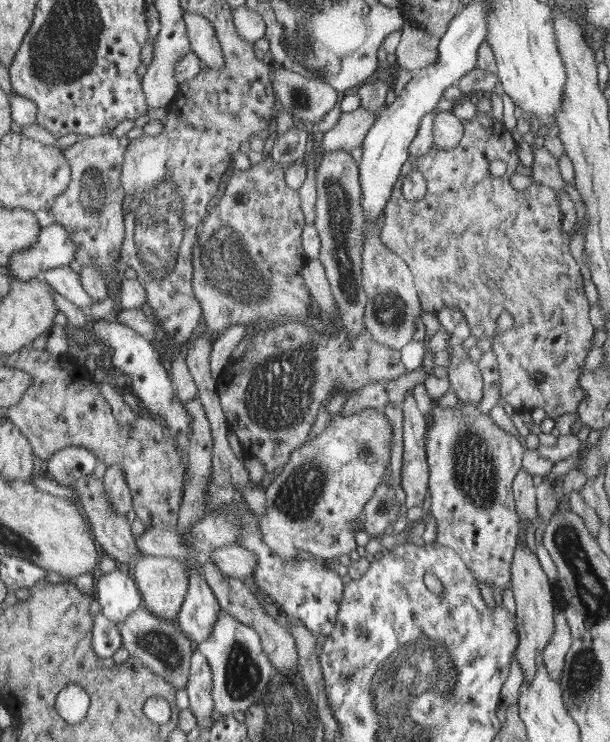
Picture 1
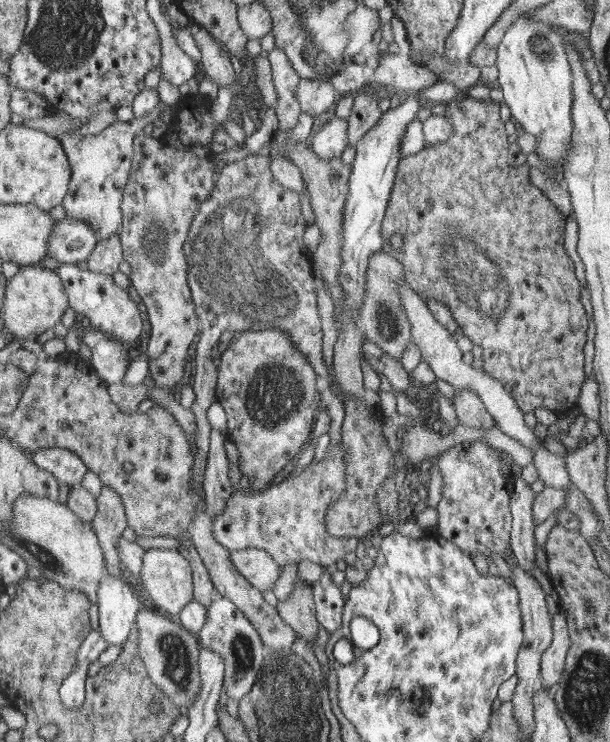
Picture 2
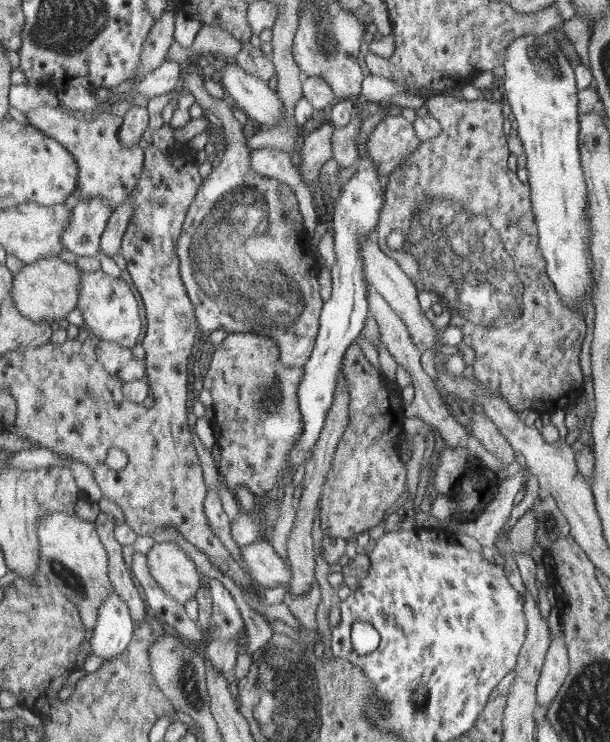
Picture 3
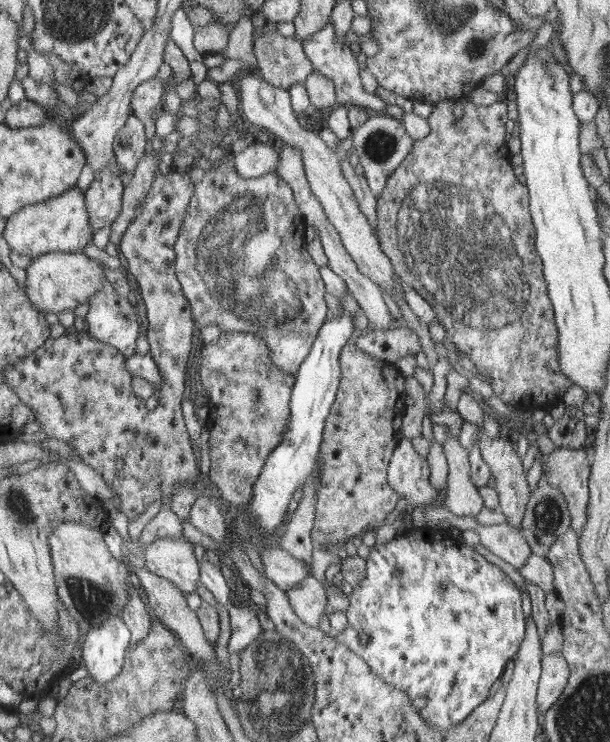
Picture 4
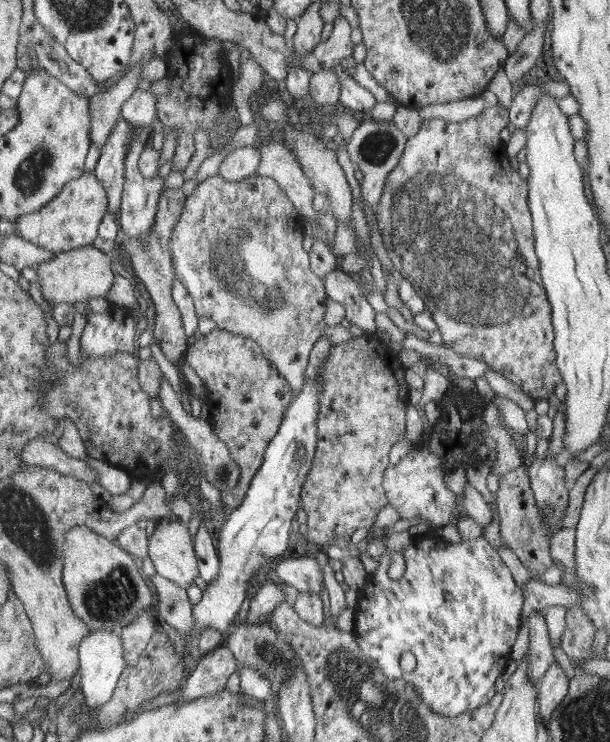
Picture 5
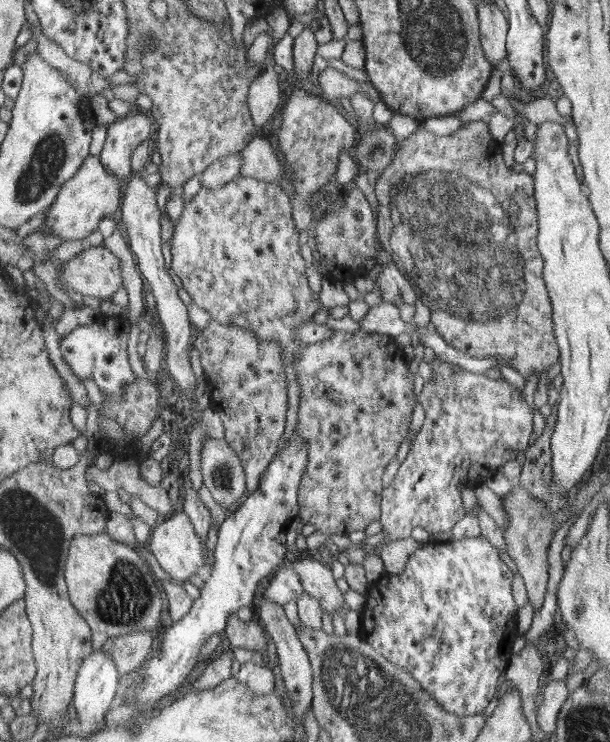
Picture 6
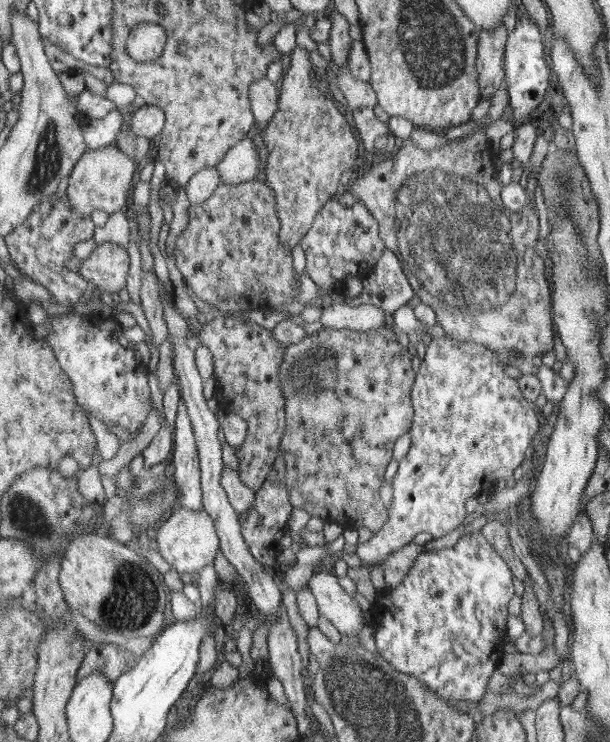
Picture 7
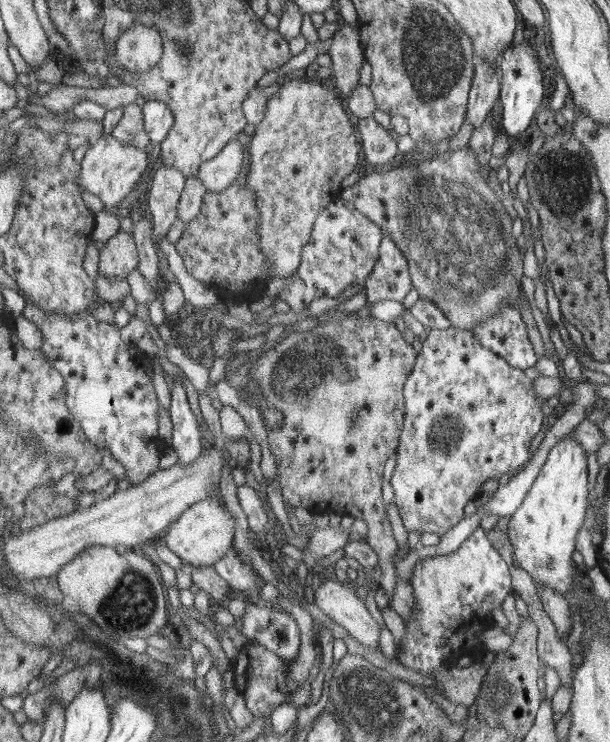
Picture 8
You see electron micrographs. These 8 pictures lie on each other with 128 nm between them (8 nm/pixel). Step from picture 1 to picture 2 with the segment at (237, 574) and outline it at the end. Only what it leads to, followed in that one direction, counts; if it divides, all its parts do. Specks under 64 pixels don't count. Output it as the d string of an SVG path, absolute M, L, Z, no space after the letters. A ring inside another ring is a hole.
M244 548L230 551L229 557L237 572L260 593L272 590L279 568L267 552L260 548Z

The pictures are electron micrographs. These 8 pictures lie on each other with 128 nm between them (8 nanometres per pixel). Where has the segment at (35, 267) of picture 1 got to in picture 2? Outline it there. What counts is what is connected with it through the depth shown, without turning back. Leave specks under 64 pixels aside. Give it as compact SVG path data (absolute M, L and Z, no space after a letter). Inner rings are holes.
M65 217L51 228L47 258L62 264L76 264L89 259L96 244L95 233L85 221Z

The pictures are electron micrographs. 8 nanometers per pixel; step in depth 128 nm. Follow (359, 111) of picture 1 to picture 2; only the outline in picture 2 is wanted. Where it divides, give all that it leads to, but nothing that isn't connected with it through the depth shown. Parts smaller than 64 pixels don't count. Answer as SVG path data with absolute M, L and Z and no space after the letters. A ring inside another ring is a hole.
M330 116L330 119L311 138L311 150L323 160L339 157L346 148L348 122Z

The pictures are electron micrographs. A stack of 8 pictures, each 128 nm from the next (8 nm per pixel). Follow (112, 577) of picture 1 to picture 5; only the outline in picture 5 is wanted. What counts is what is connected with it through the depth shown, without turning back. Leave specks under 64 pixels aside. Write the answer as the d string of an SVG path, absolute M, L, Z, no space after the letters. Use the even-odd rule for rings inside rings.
M89 630L82 642L78 644L79 692L87 708L101 708L111 698L124 665L119 631Z

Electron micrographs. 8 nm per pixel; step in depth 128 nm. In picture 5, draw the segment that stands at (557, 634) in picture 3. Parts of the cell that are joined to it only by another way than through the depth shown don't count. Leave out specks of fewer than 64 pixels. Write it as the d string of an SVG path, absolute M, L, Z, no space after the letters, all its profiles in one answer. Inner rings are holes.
M553 662L537 685L539 715L548 720L567 695L569 681L560 666Z

